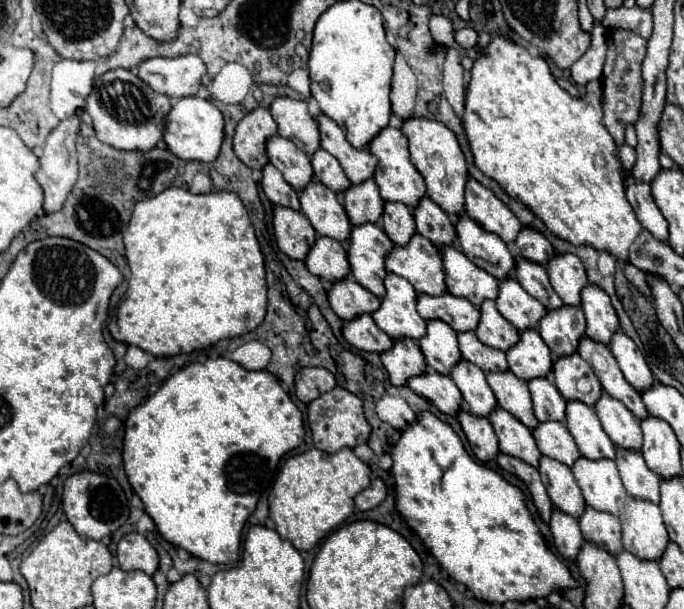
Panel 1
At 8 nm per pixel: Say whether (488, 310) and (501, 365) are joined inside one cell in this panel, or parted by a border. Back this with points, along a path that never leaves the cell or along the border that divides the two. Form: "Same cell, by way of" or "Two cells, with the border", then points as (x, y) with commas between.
Two cells, with the border (474, 331), (475, 335), (477, 335), (481, 343), (484, 343), (489, 347), (493, 347), (493, 349), (500, 349), (501, 351), (506, 352)

